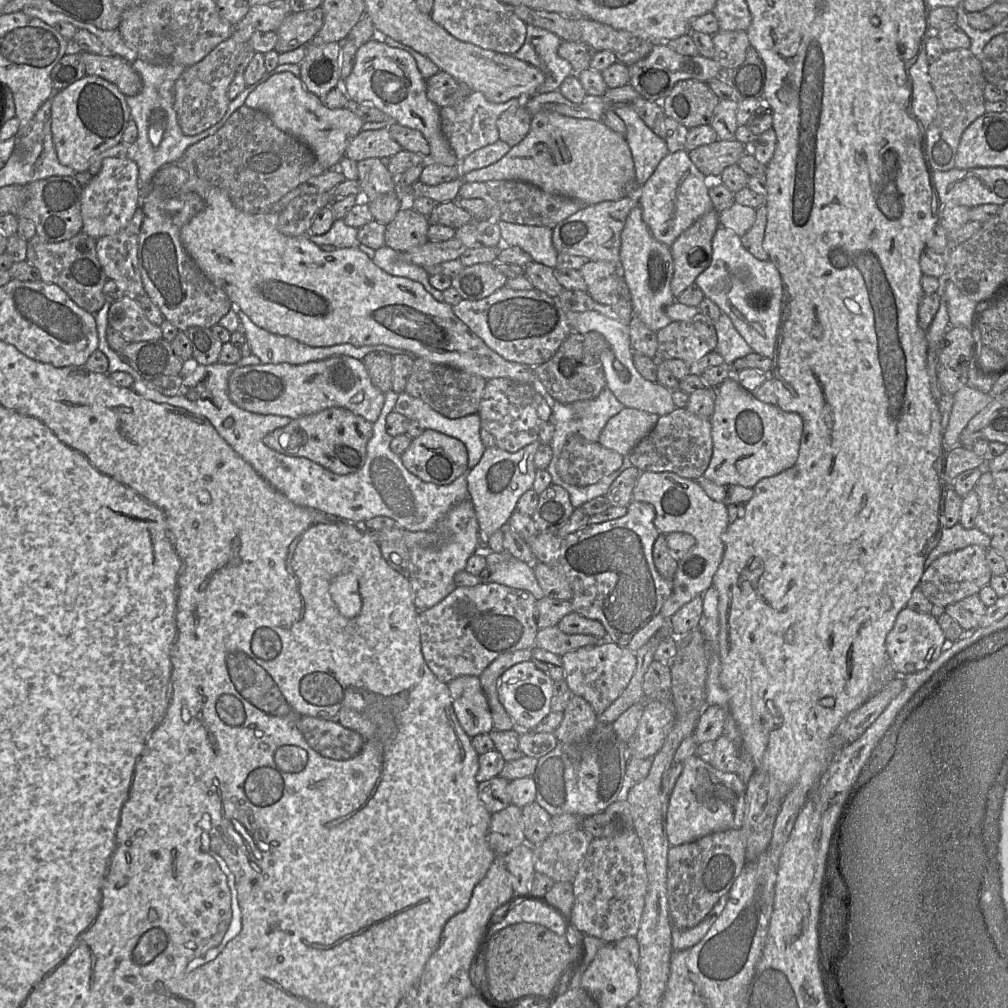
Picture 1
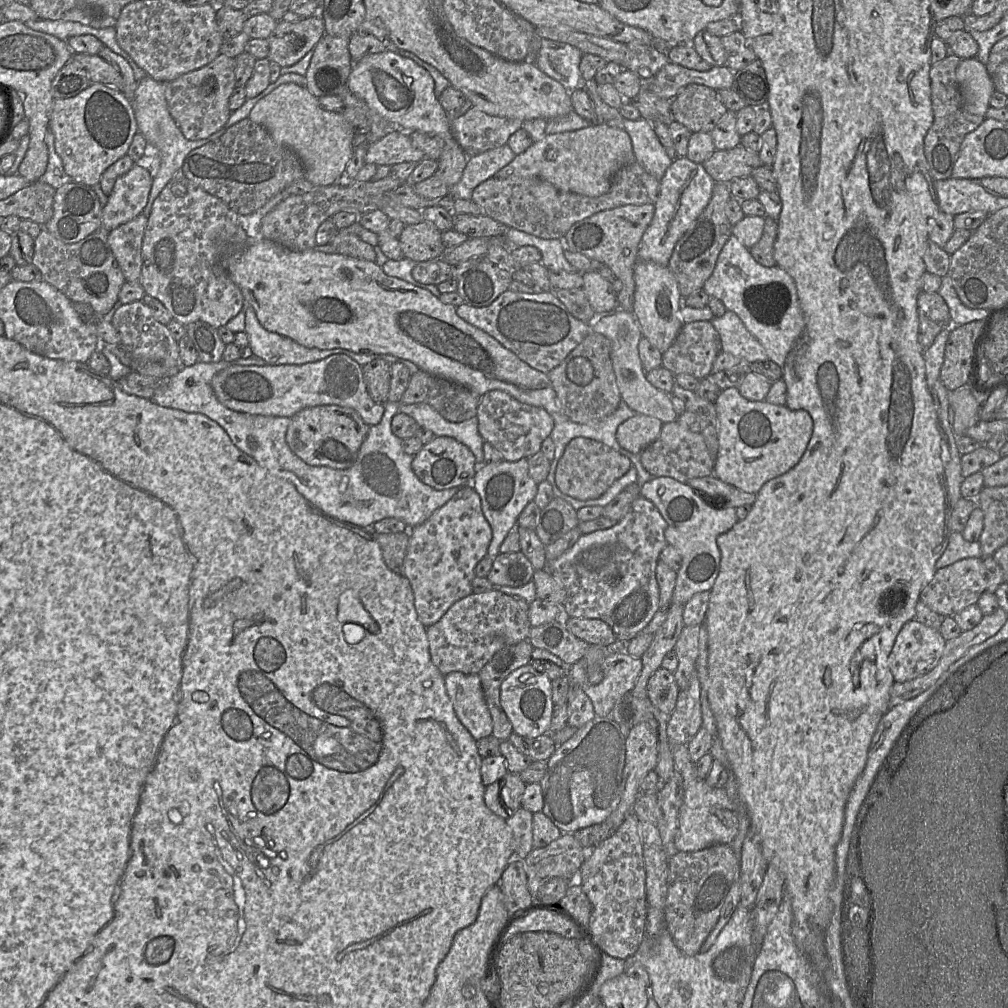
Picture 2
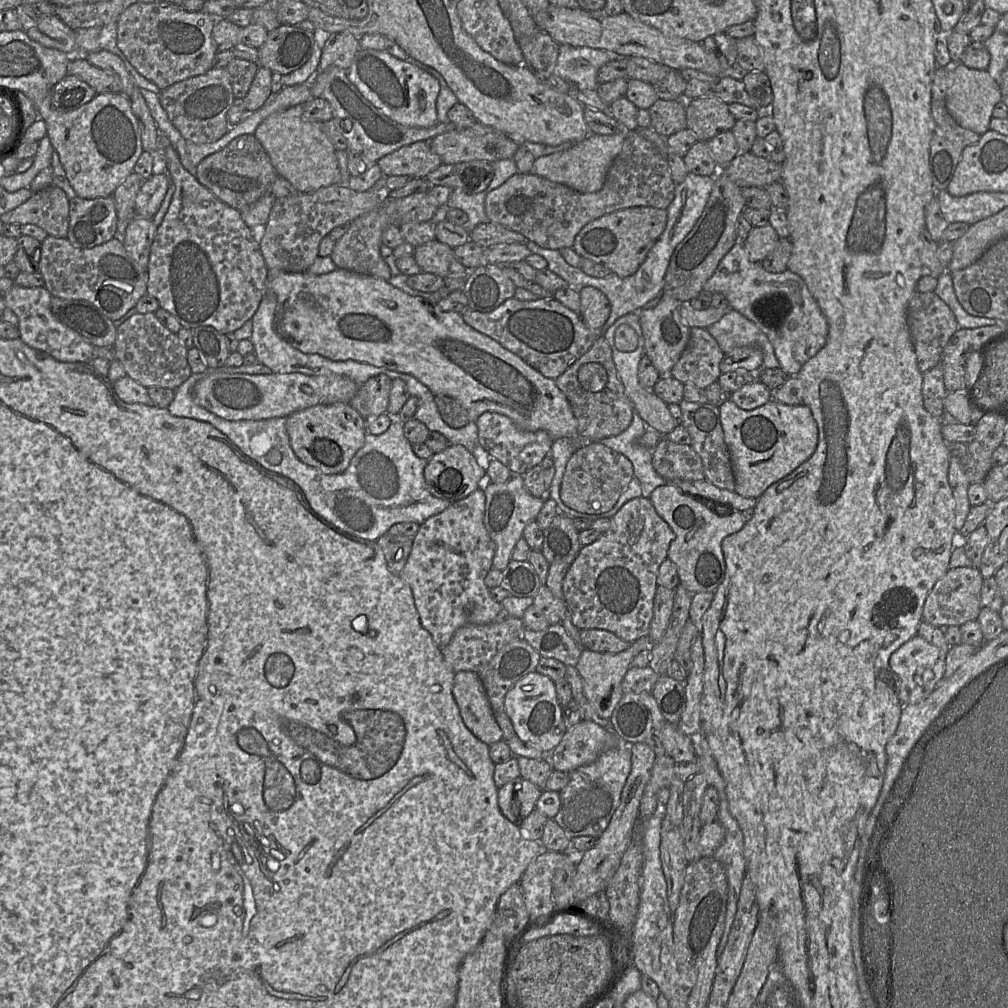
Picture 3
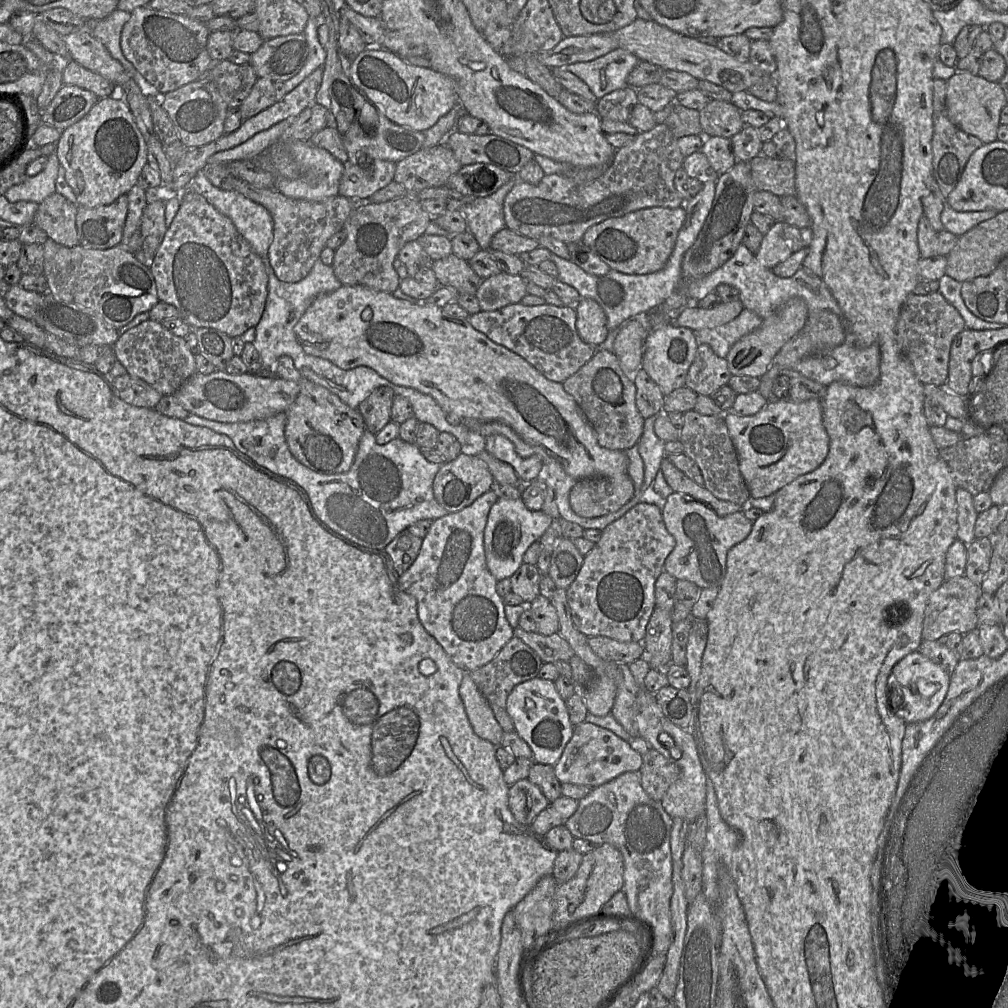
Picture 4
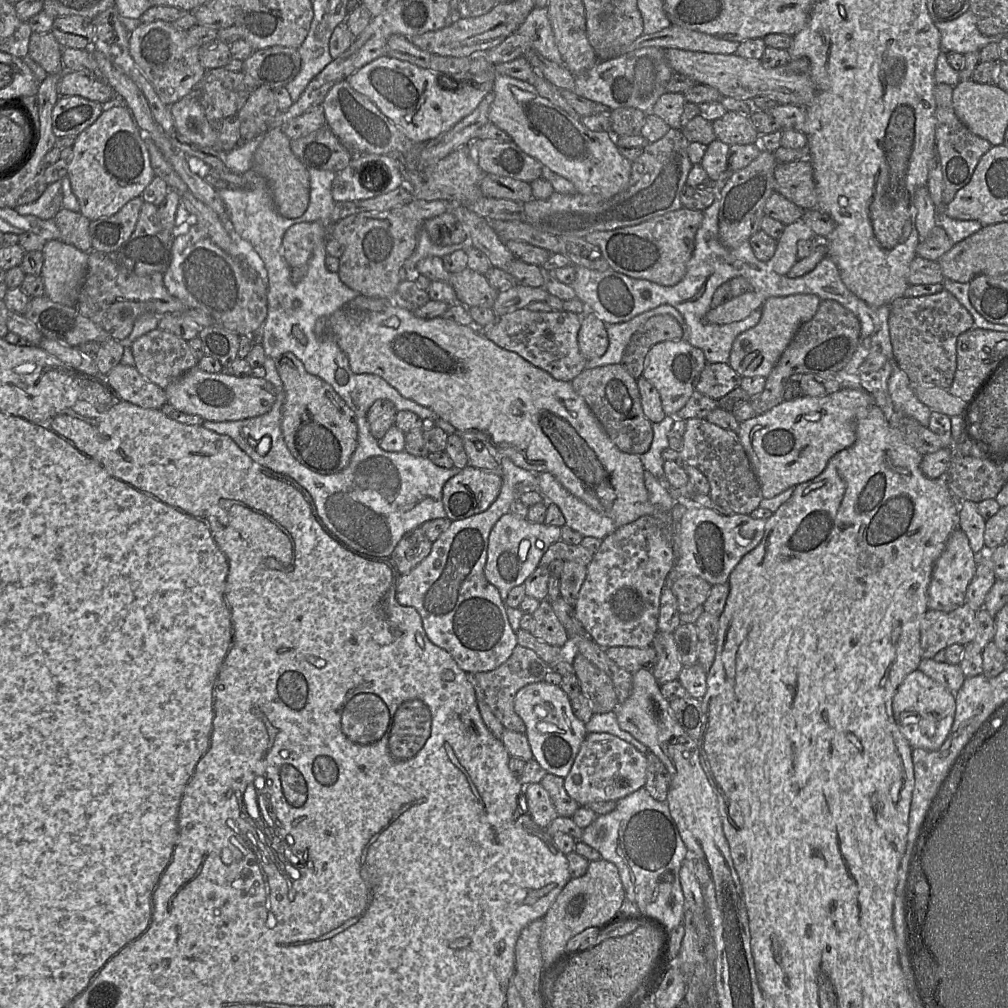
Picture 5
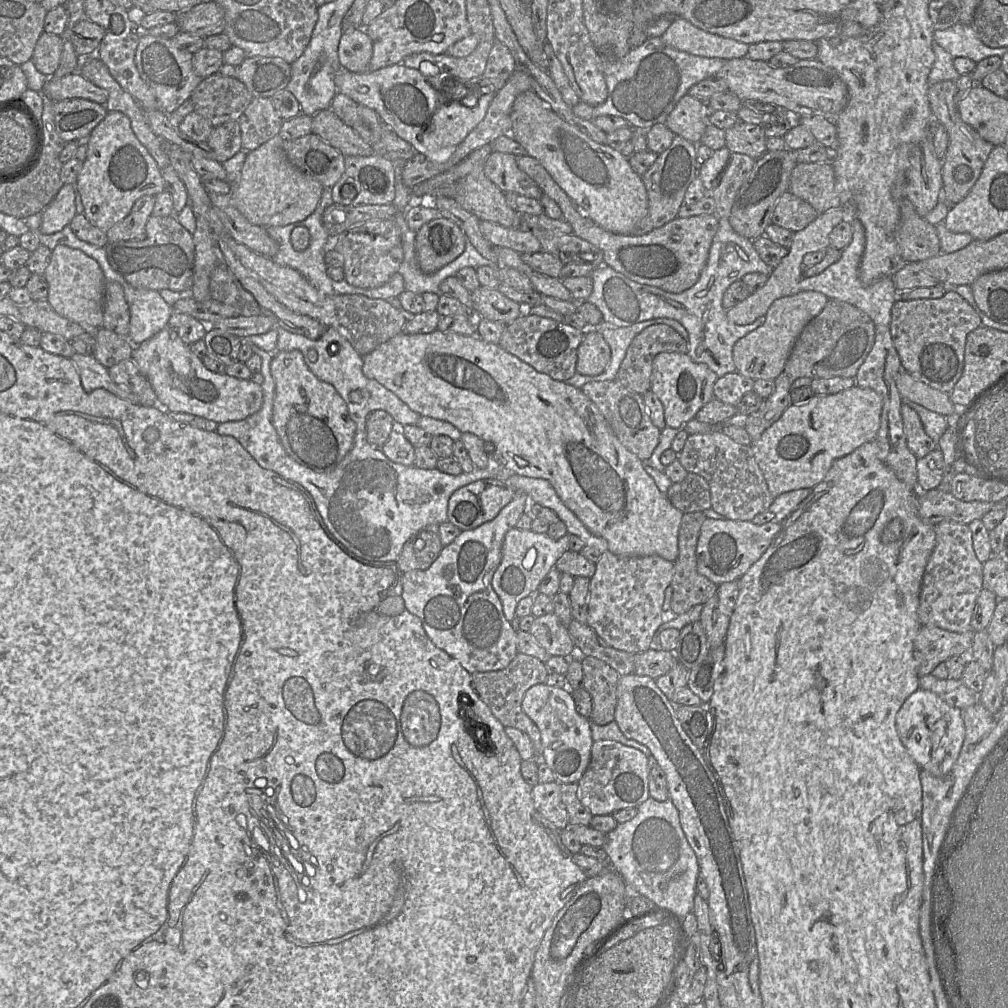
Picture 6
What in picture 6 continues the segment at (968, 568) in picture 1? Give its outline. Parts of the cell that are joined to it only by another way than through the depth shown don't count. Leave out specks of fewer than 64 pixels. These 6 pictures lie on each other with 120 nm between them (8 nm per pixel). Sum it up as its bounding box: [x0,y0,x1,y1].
[914,626,974,678]

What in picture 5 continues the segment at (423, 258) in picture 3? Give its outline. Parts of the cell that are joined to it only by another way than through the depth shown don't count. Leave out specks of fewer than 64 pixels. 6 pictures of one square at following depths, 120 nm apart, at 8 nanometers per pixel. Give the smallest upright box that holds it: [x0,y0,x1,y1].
[449,267,499,309]

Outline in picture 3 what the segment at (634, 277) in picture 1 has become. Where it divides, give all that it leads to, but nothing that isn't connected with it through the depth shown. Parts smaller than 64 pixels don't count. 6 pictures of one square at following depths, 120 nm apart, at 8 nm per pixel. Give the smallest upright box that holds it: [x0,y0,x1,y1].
[639,294,690,377]

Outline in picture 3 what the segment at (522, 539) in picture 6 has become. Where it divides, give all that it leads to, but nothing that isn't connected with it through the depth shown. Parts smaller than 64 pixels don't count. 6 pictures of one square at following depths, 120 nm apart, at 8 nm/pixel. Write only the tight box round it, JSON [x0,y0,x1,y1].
[481,475,546,571]

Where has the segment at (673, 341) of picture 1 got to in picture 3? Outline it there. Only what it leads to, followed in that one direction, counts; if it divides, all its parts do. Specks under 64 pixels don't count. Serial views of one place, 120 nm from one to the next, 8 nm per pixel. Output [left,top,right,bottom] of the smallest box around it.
[671,327,723,389]

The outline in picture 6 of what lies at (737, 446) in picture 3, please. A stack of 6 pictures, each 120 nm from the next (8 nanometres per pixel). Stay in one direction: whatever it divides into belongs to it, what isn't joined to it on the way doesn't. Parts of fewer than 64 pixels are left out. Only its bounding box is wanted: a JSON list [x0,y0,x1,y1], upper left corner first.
[751,385,882,495]

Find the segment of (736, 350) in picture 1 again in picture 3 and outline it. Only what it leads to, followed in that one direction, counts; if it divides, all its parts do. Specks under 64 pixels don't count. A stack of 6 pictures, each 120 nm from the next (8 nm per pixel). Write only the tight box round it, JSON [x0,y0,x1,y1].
[706,310,780,368]

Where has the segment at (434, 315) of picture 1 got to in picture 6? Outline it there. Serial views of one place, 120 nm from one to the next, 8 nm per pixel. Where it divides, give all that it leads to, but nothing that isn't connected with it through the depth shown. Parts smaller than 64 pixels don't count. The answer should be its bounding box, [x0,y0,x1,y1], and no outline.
[362,329,684,562]

